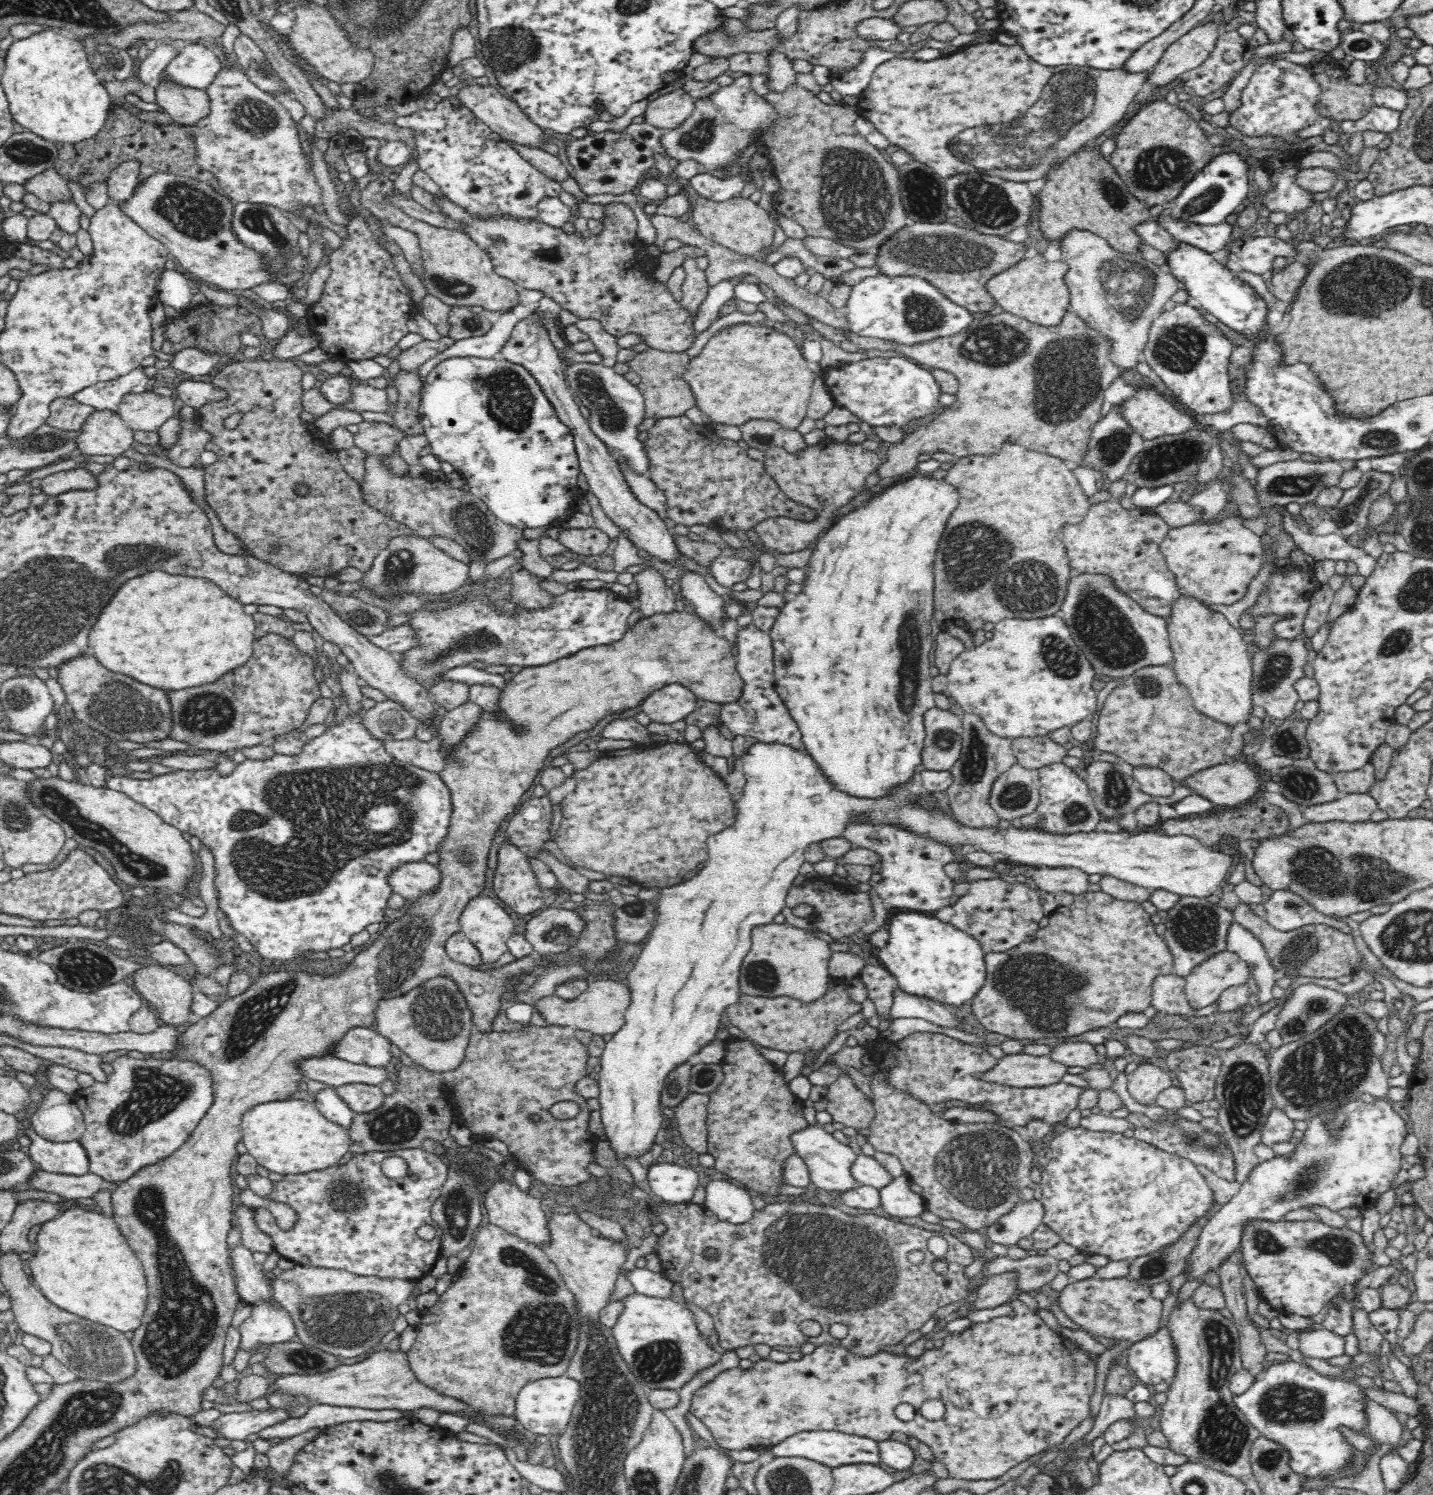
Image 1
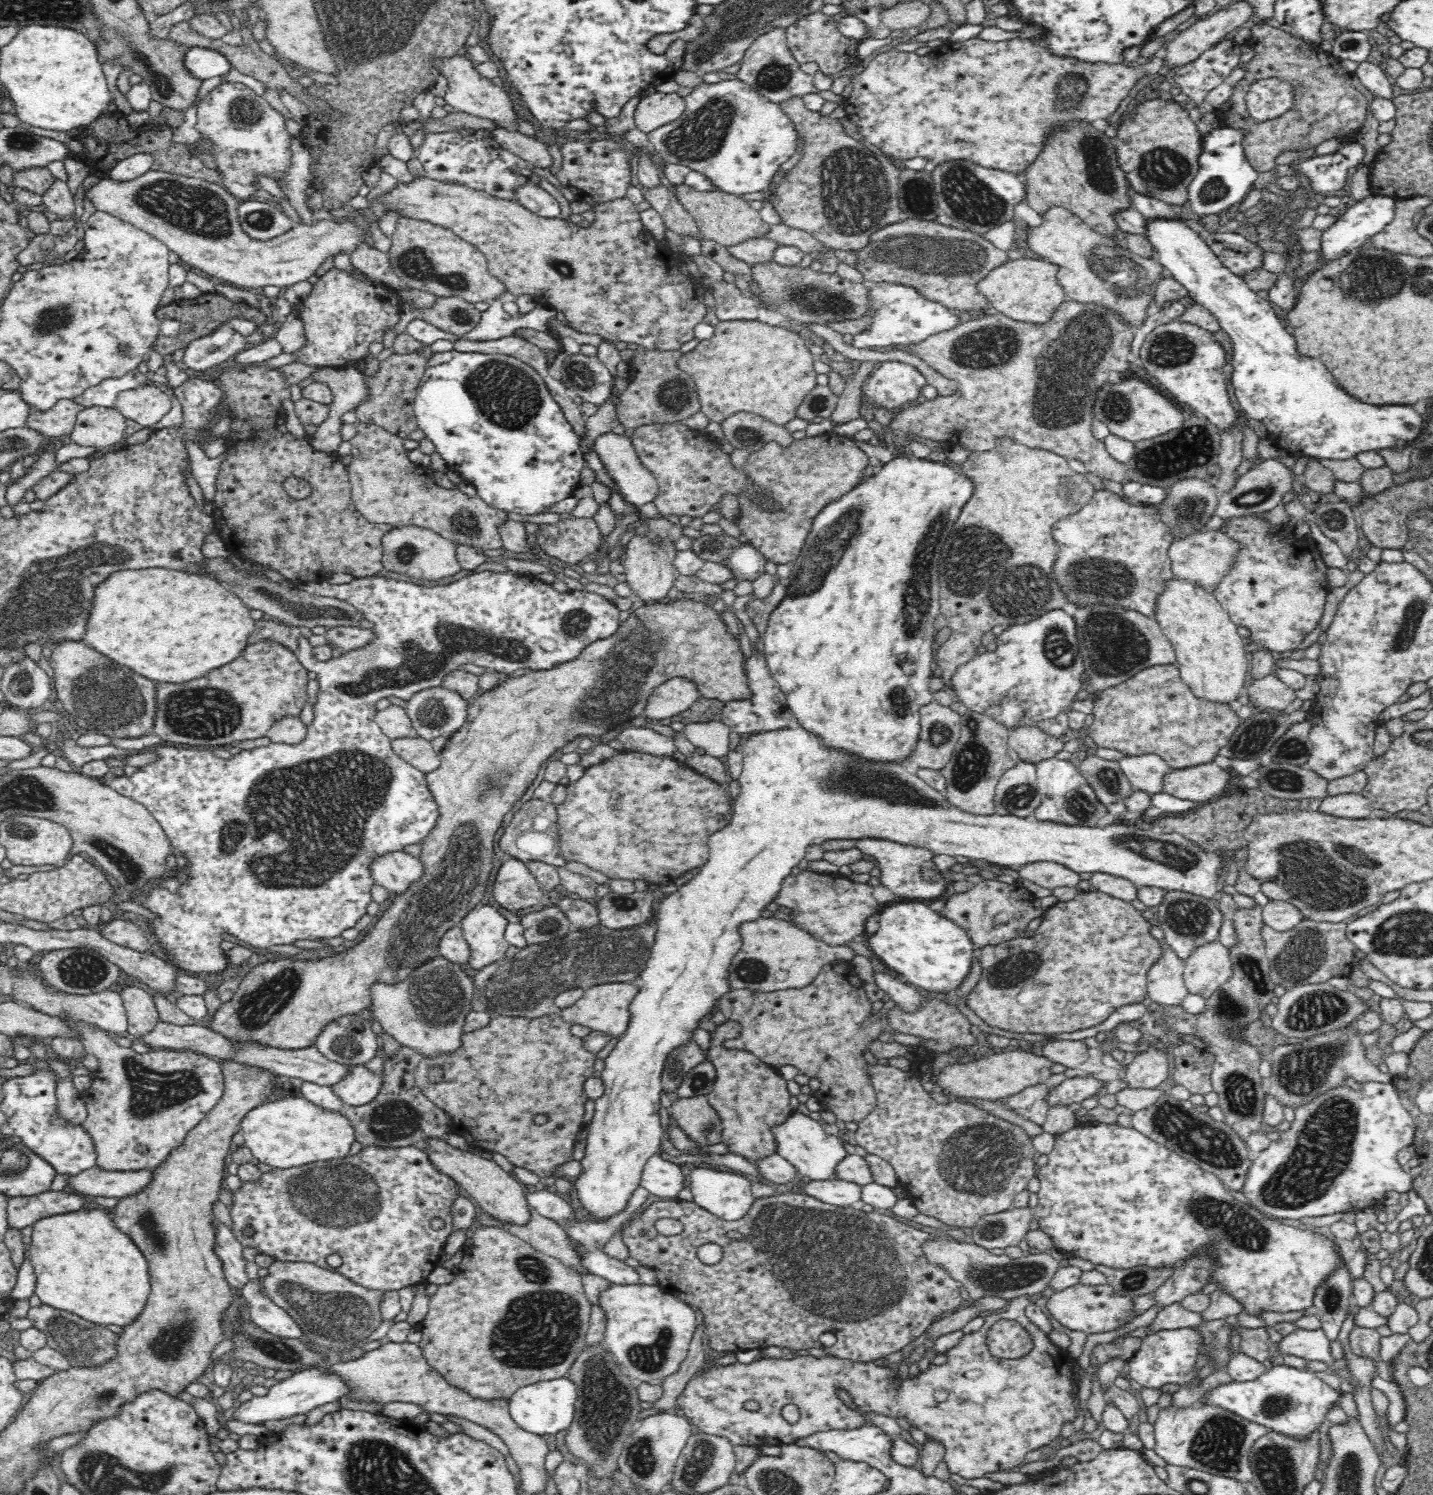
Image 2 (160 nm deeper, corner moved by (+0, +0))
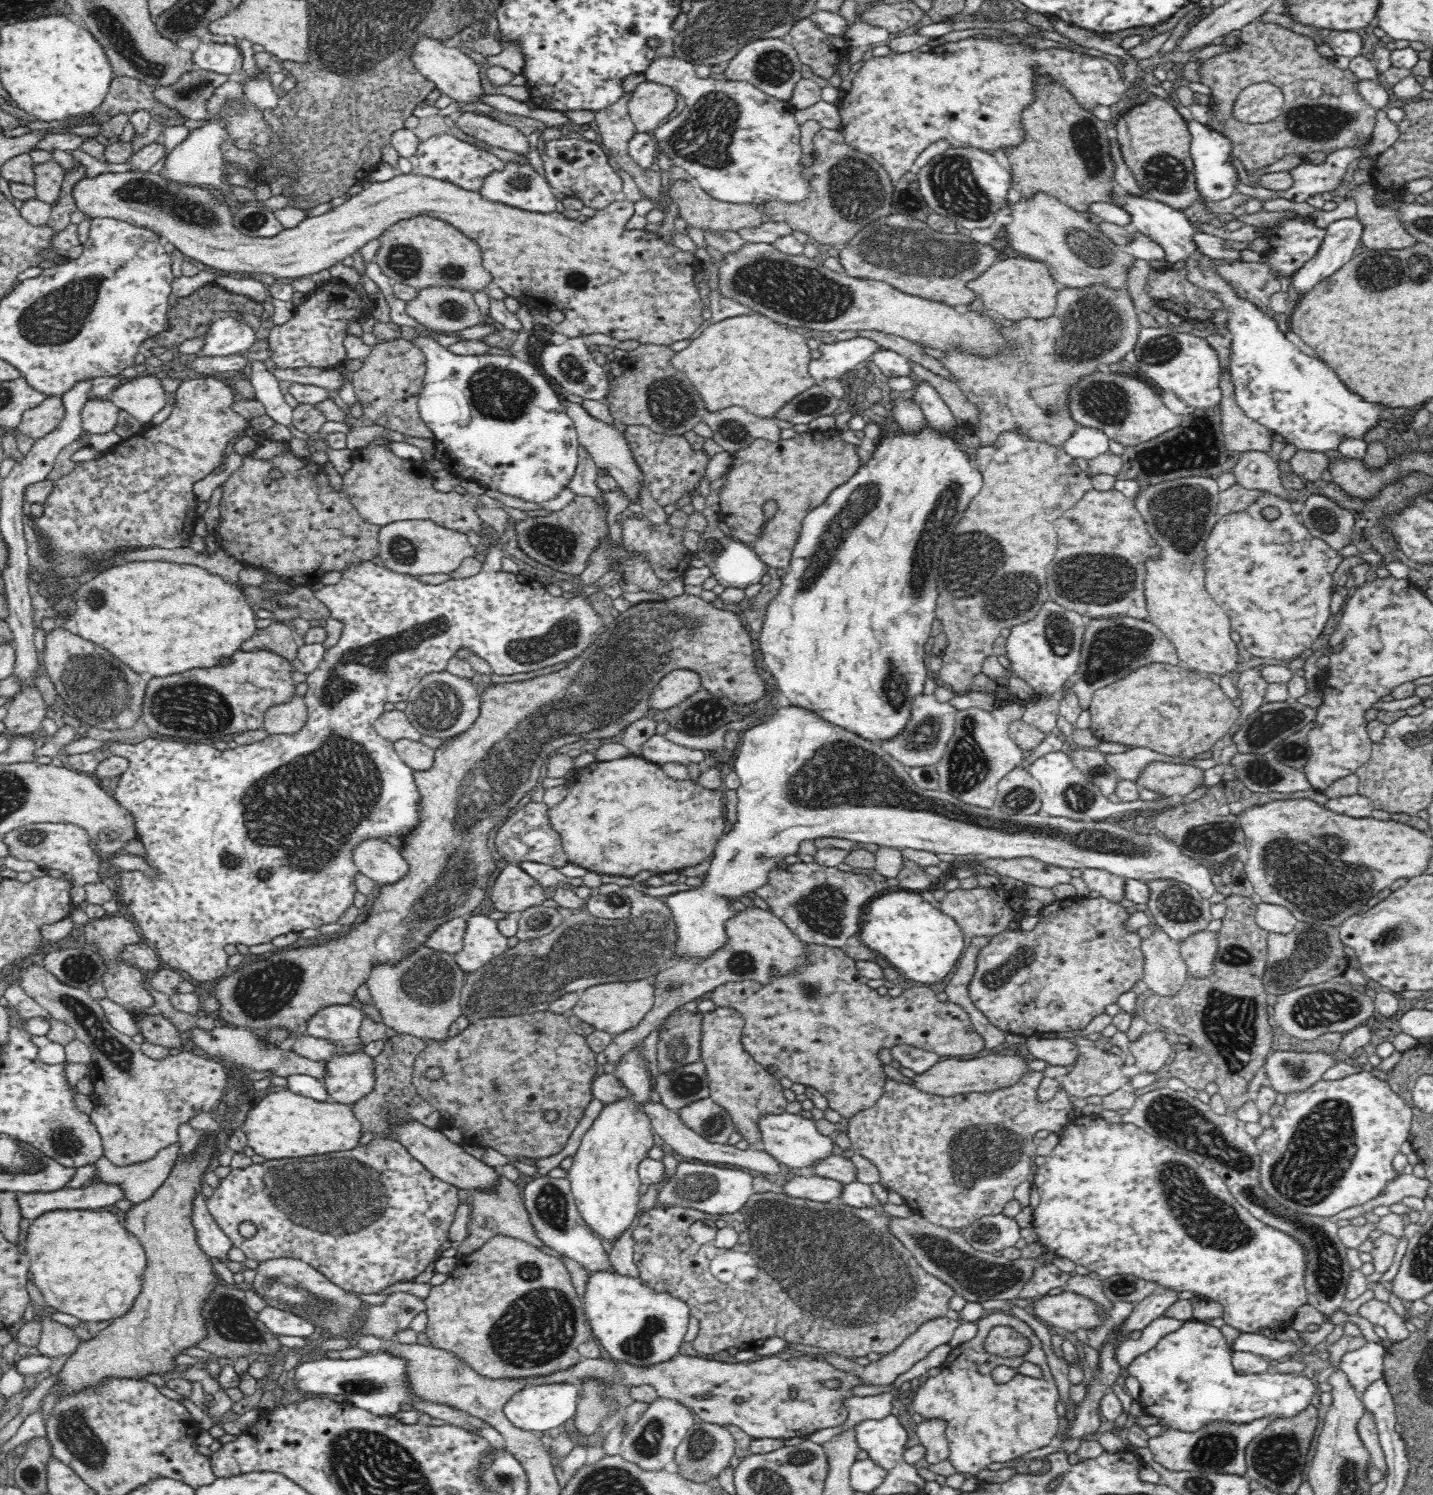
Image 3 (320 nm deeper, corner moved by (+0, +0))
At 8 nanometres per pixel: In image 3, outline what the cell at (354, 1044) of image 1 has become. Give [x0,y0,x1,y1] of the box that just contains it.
[306,1004,367,1056]

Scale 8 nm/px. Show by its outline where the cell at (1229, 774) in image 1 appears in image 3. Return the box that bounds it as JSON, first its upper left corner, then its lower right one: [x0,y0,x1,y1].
[1137,762,1204,798]

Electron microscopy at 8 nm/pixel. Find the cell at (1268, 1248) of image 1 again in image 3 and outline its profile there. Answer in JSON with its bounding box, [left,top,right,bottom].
[1032,1116,1309,1333]

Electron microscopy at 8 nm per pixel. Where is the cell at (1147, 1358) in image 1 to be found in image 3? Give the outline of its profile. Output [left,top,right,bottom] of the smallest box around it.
[1127,1321,1320,1431]

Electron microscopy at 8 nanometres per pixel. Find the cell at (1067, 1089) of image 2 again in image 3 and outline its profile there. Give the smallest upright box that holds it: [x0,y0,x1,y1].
[1060,1040,1130,1098]

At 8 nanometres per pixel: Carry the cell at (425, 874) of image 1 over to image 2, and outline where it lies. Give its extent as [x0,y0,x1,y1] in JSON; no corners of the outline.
[370,851,424,894]

